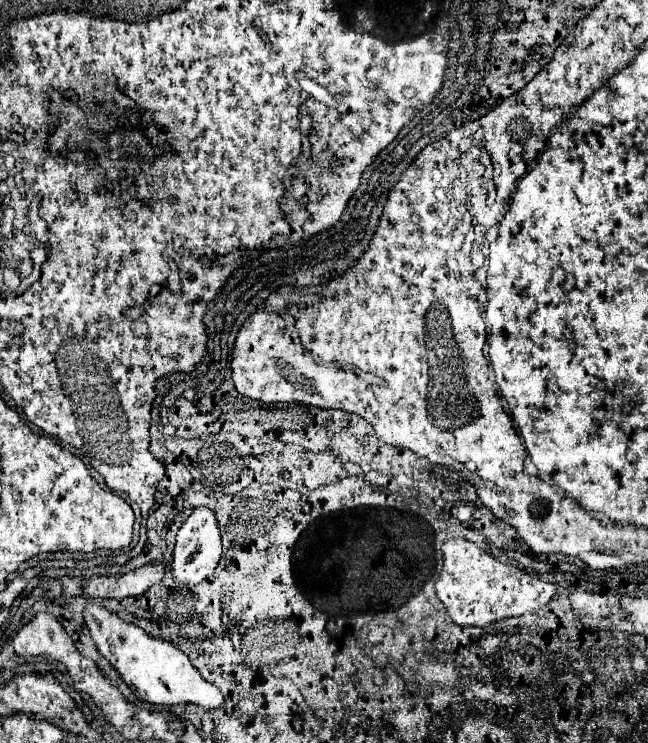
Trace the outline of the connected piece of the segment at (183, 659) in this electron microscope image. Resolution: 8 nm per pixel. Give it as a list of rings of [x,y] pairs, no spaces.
[[[87,604],[85,606],[85,622],[89,624],[91,636],[111,666],[119,672],[119,676],[125,680],[125,684],[131,688],[131,692],[141,700],[149,704],[197,704],[203,708],[221,708],[223,706],[223,694],[217,686],[207,682],[199,670],[189,662],[187,654],[183,654],[179,648],[175,648],[171,642],[157,640],[143,632],[135,624],[127,624],[121,618],[117,618],[113,612],[99,604]]]

